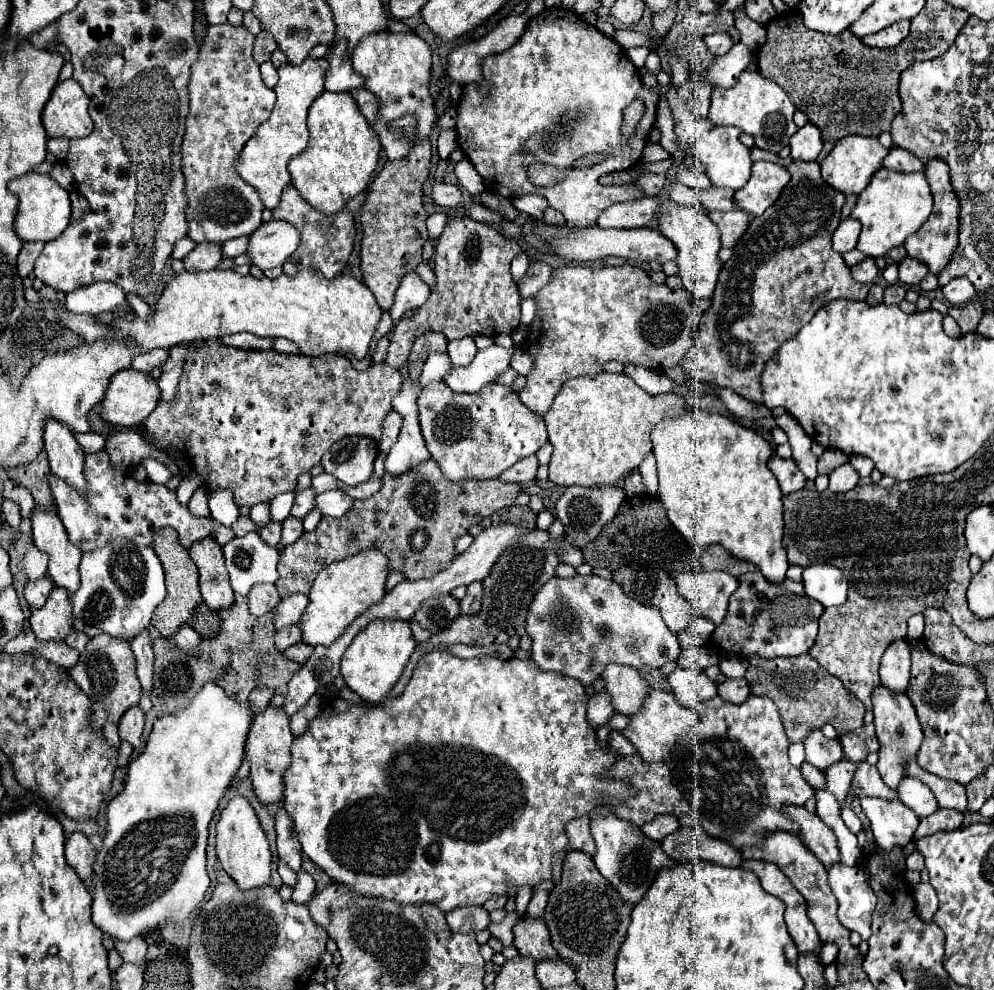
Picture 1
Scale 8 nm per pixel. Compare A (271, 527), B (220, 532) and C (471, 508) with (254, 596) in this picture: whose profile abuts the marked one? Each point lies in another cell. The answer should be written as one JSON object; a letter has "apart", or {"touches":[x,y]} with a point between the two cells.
{"A":"apart","B":"apart","C":{"touches":[277,591]}}

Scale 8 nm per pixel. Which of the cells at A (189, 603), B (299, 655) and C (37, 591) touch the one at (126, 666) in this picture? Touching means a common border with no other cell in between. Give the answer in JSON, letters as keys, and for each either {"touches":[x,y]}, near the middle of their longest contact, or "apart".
{"A":"apart","B":"apart","C":"apart"}

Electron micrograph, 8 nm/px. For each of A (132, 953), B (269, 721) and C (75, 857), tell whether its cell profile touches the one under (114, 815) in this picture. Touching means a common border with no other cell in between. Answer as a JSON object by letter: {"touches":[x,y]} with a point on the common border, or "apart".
{"A":{"touches":[129,939]},"B":{"touches":[247,735]},"C":{"touches":[92,866]}}

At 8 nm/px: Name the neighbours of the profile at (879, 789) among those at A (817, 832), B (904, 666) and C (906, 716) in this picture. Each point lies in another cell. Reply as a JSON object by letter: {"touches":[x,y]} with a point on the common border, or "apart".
{"A":"apart","B":"apart","C":{"touches":[883,779]}}

